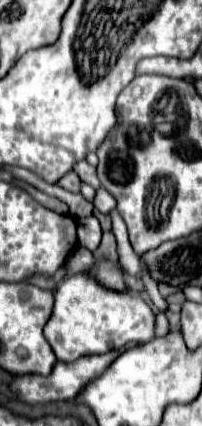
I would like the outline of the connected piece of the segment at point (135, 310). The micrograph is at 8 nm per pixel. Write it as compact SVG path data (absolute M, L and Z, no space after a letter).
M77 272L69 276L55 292L55 304L51 318L45 326L45 338L51 344L57 360L73 362L87 354L105 354L113 348L121 348L127 342L145 344L155 338L155 314L145 302L141 302L139 292L111 290L99 286L89 272Z

